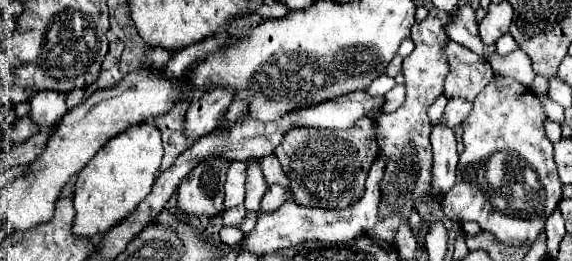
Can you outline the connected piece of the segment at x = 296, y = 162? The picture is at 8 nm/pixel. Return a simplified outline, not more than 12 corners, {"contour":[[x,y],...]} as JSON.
{"contour":[[375,121],[291,129],[275,155],[299,205],[343,209],[379,155]]}

